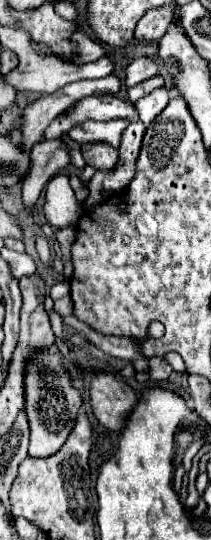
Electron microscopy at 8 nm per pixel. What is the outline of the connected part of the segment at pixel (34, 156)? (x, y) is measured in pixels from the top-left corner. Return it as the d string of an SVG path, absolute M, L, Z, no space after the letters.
M41 140L31 150L29 173L22 181L22 201L25 210L33 214L33 206L53 176L57 176L65 166L69 166L67 146L59 140Z

